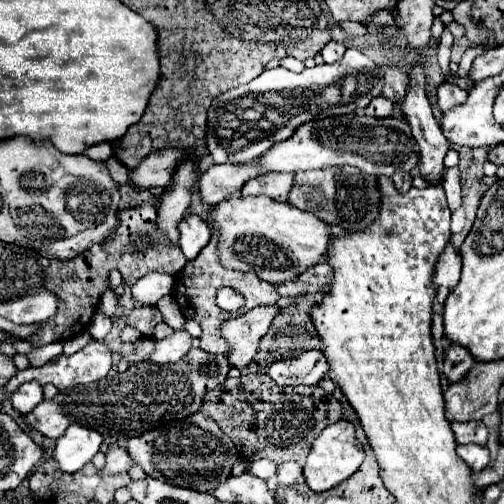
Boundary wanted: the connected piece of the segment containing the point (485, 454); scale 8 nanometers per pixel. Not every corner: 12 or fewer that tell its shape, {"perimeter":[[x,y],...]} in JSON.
{"perimeter":[[475,444],[457,446],[473,472],[489,464],[489,450]]}

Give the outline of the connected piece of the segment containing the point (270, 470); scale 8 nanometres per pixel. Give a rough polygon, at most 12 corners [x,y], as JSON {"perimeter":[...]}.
{"perimeter":[[267,458],[251,462],[247,472],[261,480],[275,476],[277,464]]}

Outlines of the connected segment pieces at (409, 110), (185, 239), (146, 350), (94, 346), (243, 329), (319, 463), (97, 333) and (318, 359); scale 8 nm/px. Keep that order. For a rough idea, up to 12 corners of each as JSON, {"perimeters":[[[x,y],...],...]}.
{"perimeters":[[[421,64],[409,68],[403,116],[421,146],[421,178],[443,182],[449,142],[425,96]],[[187,214],[179,246],[193,260],[211,238],[207,220]],[[153,338],[123,344],[121,354],[129,362],[143,362],[155,348]],[[92,341],[73,356],[17,372],[9,394],[23,382],[59,390],[105,378],[111,352]],[[277,304],[257,306],[223,324],[229,362],[253,362]],[[347,420],[315,438],[303,470],[313,492],[331,490],[365,452]],[[97,310],[89,334],[95,340],[103,340],[111,330],[111,318],[103,318]],[[319,350],[273,362],[267,374],[279,386],[317,384],[327,374]]]}

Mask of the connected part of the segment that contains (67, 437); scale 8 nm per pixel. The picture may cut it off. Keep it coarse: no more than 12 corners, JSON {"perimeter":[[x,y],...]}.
{"perimeter":[[71,424],[53,460],[63,472],[81,470],[103,436]]}

